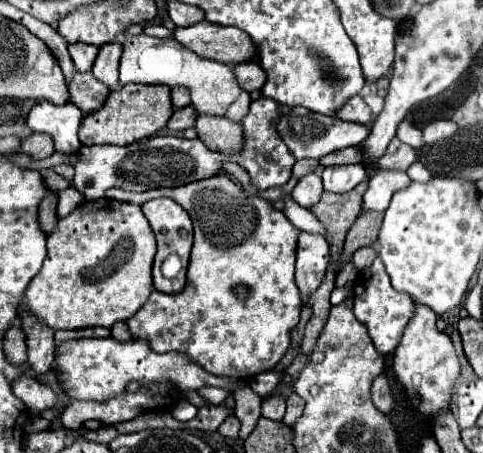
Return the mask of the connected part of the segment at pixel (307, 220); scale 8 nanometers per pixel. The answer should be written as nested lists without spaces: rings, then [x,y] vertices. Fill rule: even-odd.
[[[286,198],[284,204],[286,204],[286,208],[284,208],[286,218],[288,218],[298,230],[304,230],[304,232],[310,232],[310,234],[320,234],[320,236],[326,238],[326,230],[324,230],[324,226],[322,226],[322,222],[320,222],[310,210],[298,206],[292,198]]]

